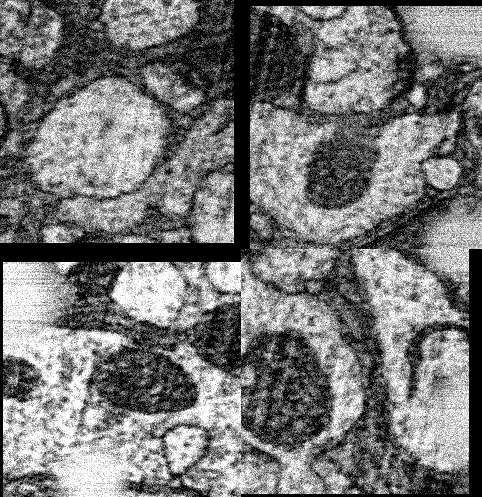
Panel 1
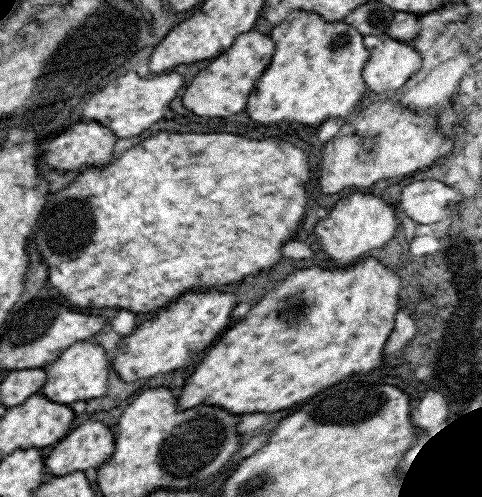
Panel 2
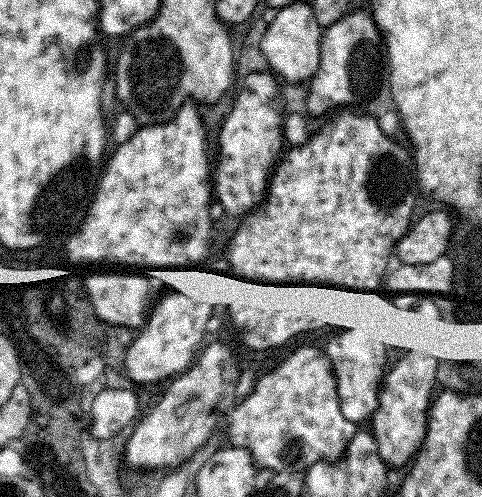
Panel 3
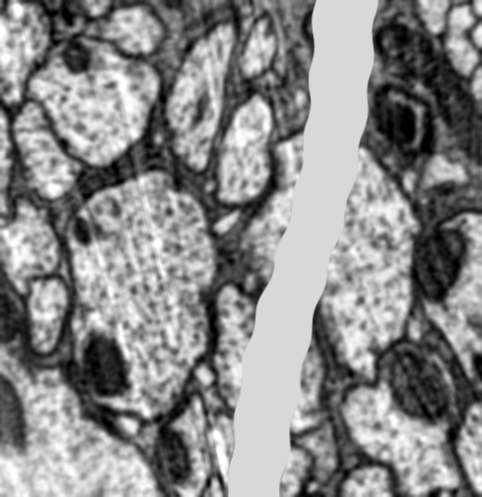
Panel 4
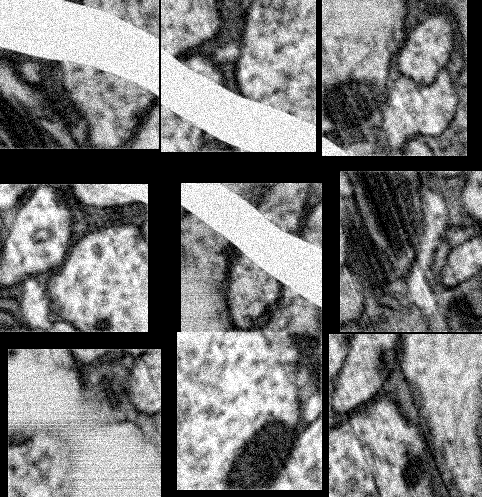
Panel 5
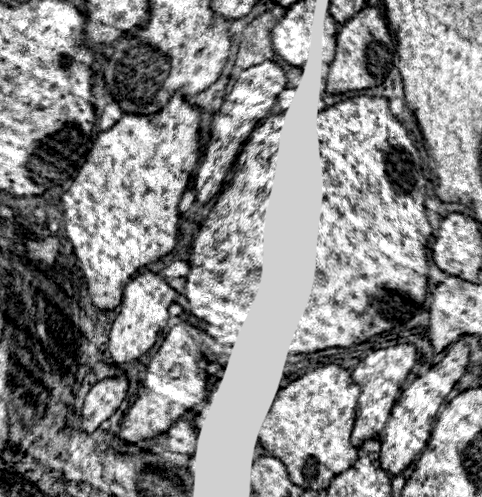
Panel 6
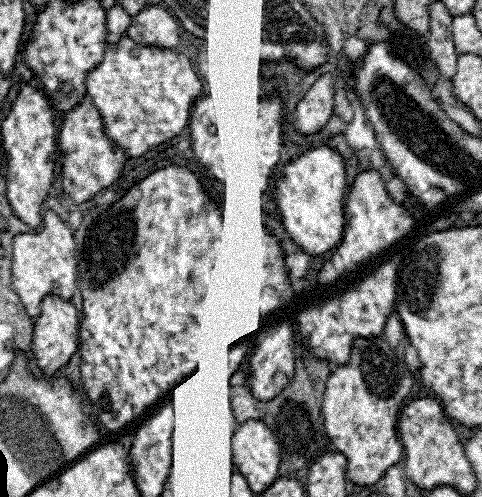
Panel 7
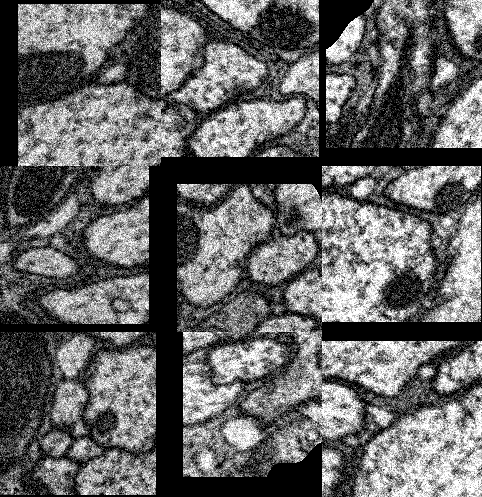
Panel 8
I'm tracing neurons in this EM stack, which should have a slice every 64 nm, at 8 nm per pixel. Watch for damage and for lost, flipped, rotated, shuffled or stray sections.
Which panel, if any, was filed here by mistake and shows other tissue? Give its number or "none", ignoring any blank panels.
1

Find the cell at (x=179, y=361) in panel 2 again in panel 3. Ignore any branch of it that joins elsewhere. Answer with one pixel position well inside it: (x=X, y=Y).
(x=249, y=141)

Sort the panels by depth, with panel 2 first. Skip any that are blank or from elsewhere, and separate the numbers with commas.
2, 3, 4, 6, 8, 5, 7

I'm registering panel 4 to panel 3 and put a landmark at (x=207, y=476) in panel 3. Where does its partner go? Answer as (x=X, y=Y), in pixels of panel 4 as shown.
(x=158, y=31)

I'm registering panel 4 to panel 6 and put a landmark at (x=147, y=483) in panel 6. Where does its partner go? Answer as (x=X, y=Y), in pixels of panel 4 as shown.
(x=194, y=1)

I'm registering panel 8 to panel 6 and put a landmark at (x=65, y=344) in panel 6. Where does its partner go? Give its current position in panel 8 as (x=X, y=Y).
(x=35, y=197)

